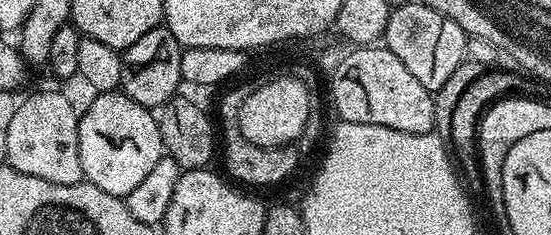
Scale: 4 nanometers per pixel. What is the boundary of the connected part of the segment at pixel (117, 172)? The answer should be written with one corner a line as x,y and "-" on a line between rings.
120,91
98,93
92,99
94,101
83,109
77,119
79,123
79,163
83,167
83,178
90,185
123,199
131,191
135,191
135,187
139,187
139,183
151,172
151,167
159,163
163,155
157,118
150,110
144,109

